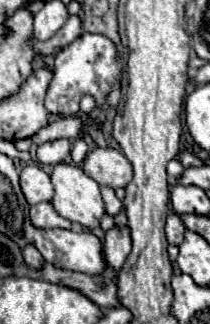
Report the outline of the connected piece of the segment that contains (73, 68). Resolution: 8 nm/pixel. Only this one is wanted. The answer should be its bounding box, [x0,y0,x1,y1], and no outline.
[45,33,121,117]

